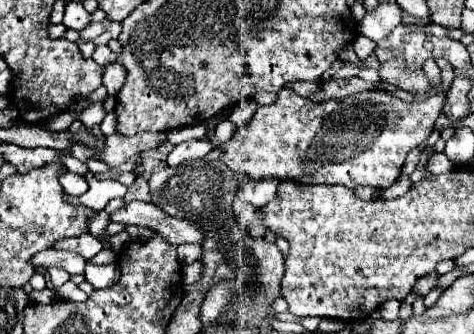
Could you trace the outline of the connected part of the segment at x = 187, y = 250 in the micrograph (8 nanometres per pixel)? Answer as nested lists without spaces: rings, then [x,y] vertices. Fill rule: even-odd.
[[[184,244],[178,248],[178,256],[182,260],[182,264],[190,264],[190,262],[196,262],[202,258],[202,246],[192,246],[192,244]]]

